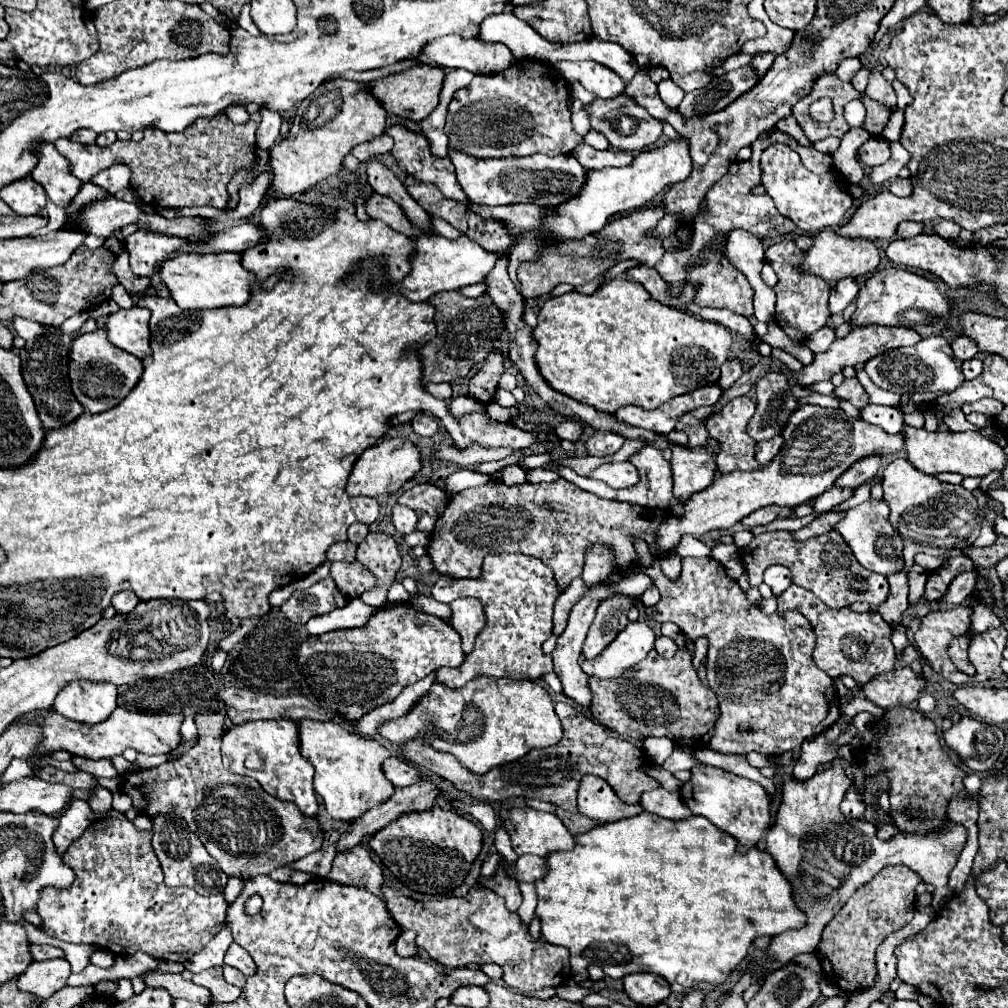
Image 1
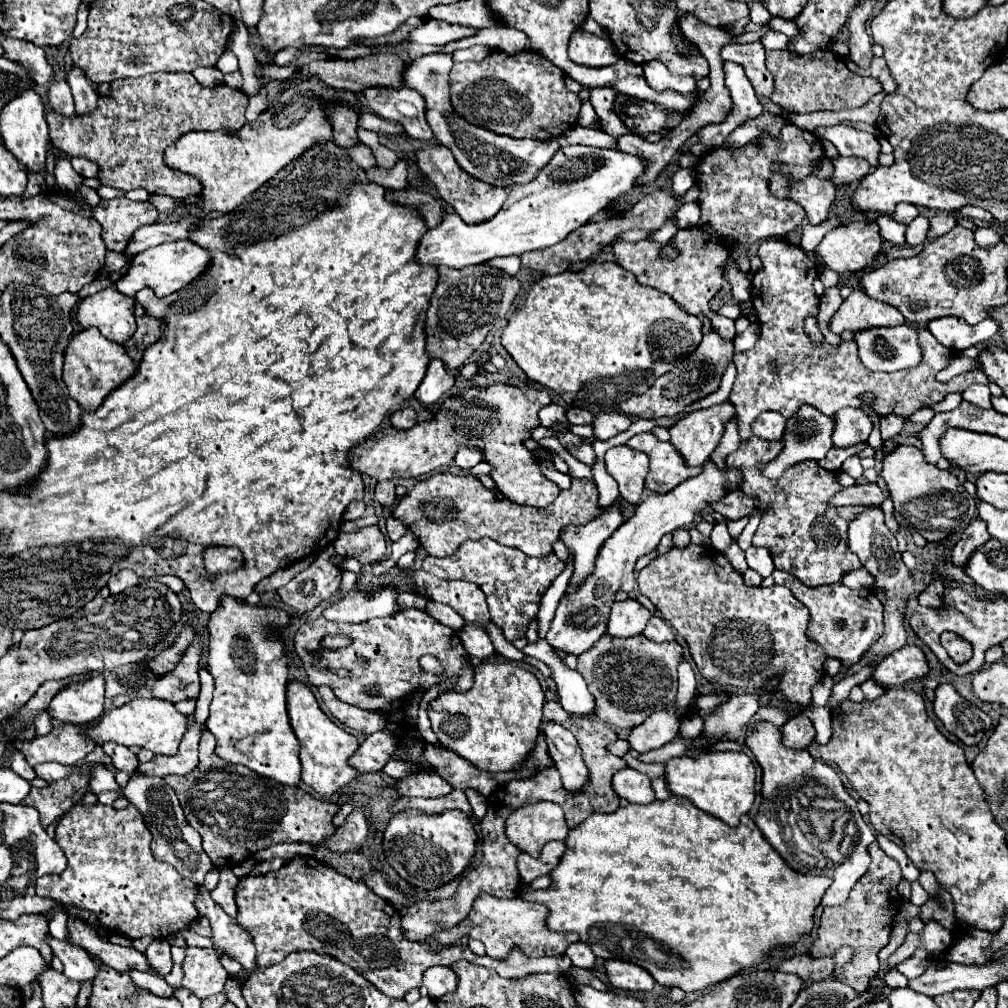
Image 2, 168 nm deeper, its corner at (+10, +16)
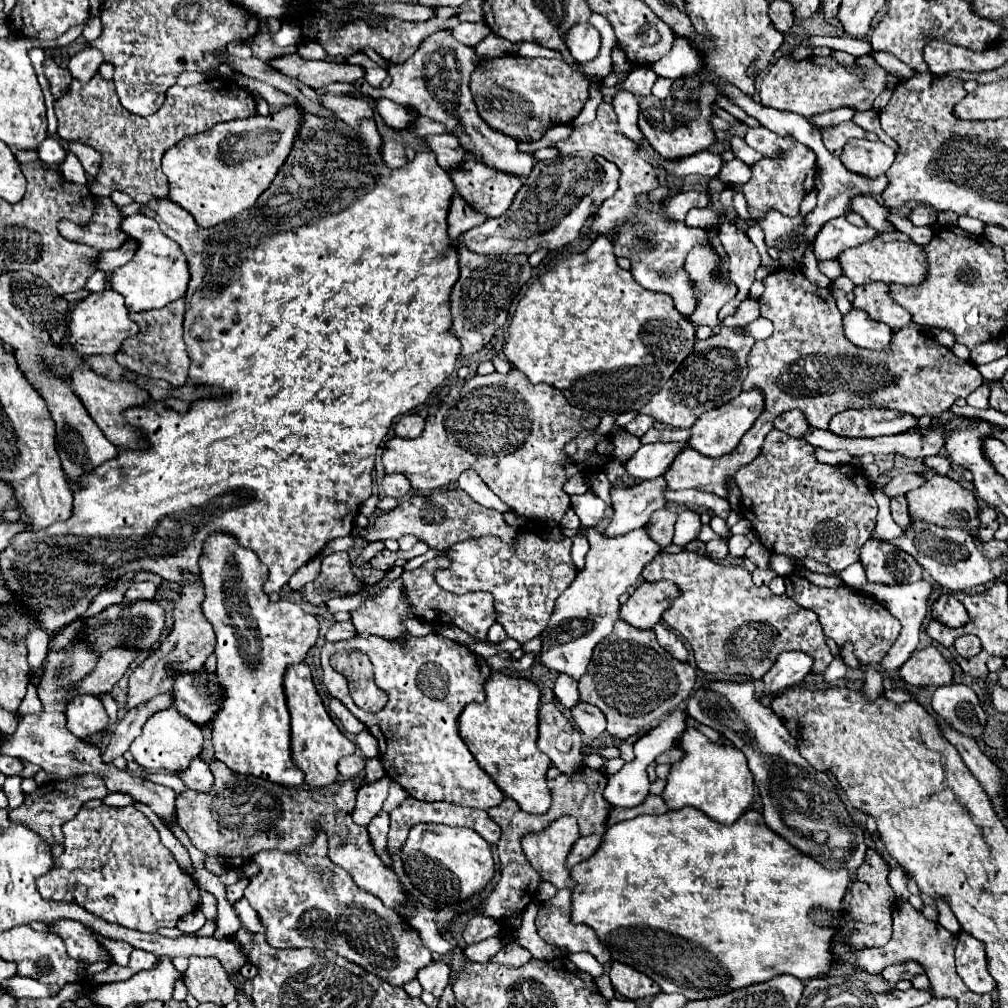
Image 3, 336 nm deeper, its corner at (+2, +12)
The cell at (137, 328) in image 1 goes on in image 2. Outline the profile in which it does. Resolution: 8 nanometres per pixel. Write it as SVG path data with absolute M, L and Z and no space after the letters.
M109 286L89 298L83 298L77 308L81 328L99 328L101 334L117 344L125 344L137 330L133 316L133 296L121 296L115 286Z

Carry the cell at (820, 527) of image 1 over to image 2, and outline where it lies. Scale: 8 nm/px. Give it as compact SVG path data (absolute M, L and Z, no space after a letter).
M857 482L851 488L843 488L835 492L835 496L829 500L829 506L857 506L857 504L881 504L887 498L887 492L883 492L877 484L869 482Z

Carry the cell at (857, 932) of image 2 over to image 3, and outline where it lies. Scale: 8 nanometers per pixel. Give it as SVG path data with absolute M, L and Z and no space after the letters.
M867 850L865 862L857 870L857 880L851 886L851 916L855 922L855 934L851 936L853 948L869 948L869 946L883 946L891 940L891 914L897 908L897 900L893 896L891 886L887 884L889 866L887 862L873 850Z

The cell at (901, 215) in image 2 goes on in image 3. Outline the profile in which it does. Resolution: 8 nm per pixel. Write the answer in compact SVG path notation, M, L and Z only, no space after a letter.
M919 204L909 212L909 220L915 226L933 226L937 222L937 212L925 204Z

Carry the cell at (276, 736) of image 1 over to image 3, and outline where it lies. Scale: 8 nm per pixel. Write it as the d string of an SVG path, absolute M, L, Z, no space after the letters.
M227 532L207 536L199 570L205 586L203 614L217 636L217 676L223 688L223 706L211 724L215 758L237 774L251 774L281 786L301 786L303 772L291 760L283 674L289 664L305 660L317 640L319 620L295 602L271 602L263 592L269 576L265 564Z

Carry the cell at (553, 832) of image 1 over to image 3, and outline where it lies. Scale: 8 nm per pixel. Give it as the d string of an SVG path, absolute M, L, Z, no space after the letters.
M563 816L545 832L525 836L523 852L531 866L539 872L541 880L551 882L555 888L573 888L569 868L565 868L565 858L579 836L577 820L573 816Z

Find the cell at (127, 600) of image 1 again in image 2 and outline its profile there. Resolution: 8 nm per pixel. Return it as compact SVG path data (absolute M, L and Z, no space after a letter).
M121 570L121 572L117 572L109 578L107 588L111 590L111 594L121 594L123 590L127 590L131 586L137 586L139 582L141 582L141 578L133 570Z

